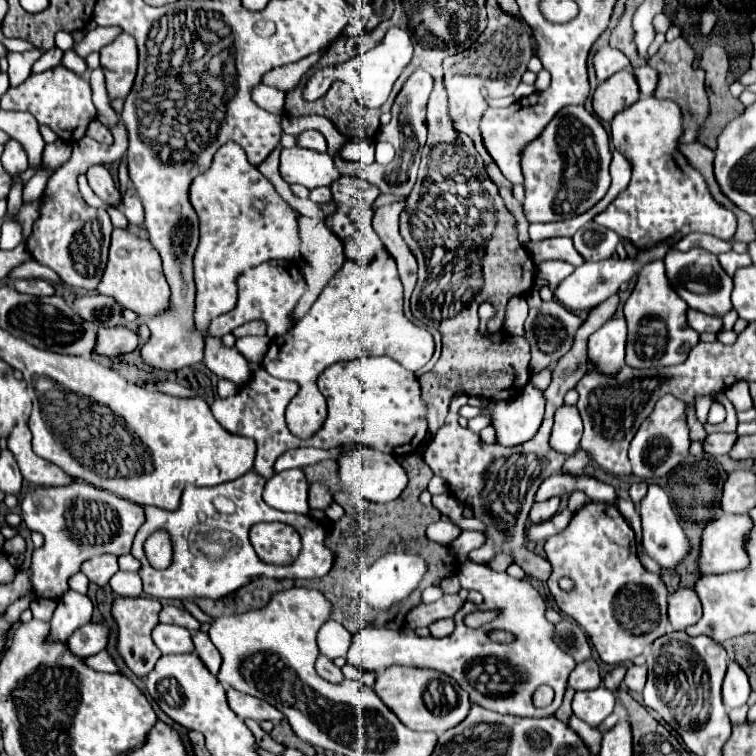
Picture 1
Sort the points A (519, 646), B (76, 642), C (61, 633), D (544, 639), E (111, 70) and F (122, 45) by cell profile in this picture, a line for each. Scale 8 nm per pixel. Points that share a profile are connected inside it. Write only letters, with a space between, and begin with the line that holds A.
A D
B
C
E F

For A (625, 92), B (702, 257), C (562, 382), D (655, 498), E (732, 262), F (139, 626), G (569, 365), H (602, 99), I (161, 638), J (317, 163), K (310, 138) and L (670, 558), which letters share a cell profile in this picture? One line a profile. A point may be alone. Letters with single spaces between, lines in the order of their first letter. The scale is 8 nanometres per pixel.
A H
B
C G
D L
E
F
I
J
K

